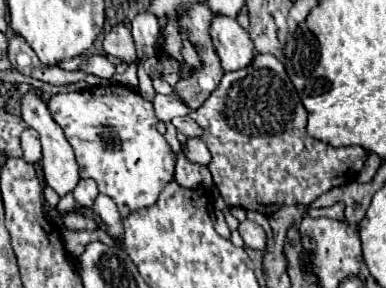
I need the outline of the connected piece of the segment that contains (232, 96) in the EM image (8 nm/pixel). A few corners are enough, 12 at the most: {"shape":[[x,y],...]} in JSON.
{"shape":[[256,54],[188,116],[224,202],[266,216],[348,184],[360,146],[306,134]]}

